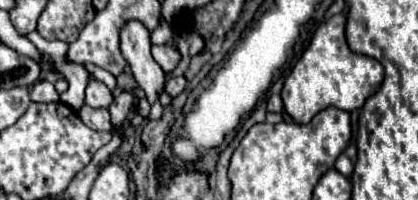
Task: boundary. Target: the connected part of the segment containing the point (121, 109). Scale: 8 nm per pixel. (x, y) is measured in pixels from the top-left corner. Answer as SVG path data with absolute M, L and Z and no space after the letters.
M123 92L119 98L115 98L115 102L109 106L109 112L111 112L111 126L113 128L121 128L127 114L129 114L129 108L133 104L133 98L135 98L135 92Z

